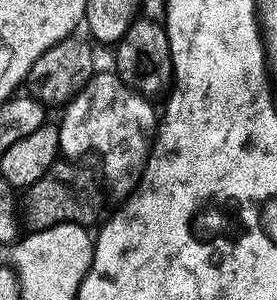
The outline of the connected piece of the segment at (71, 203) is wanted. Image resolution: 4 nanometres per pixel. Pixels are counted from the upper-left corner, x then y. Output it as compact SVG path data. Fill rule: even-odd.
M57 159L45 177L38 179L38 183L28 186L22 197L22 221L29 230L50 228L68 222L92 227L92 224L95 226L101 220L101 186L98 181L96 186L95 179L76 165L79 164L68 159ZM68 181L72 181L72 185Z

